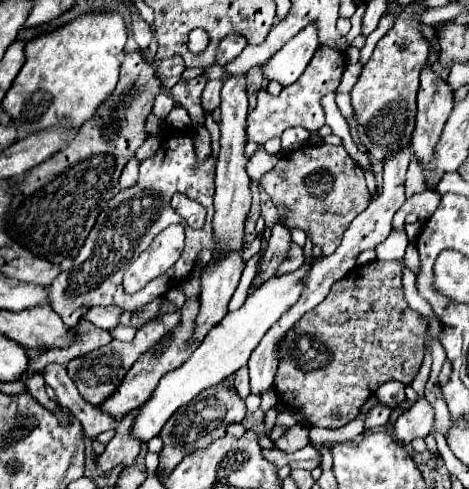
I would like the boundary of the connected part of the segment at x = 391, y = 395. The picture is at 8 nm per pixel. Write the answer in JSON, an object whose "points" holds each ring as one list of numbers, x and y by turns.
{"points":[[387,382,375,392,375,396,385,406,397,406,397,404,401,404,405,400,405,384,401,384,401,382]]}

